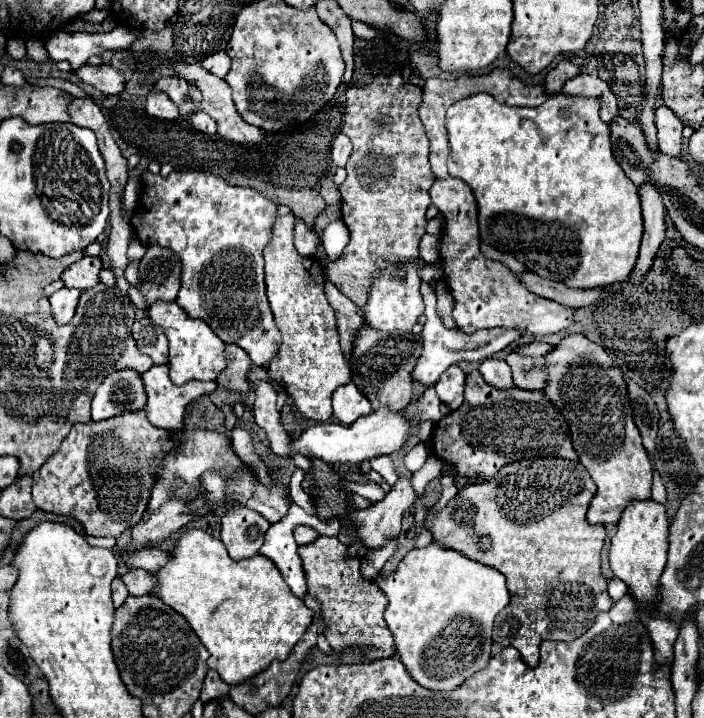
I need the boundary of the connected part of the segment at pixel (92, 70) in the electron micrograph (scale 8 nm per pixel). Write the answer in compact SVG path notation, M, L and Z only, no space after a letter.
M111 64L101 66L81 66L77 70L81 82L95 86L103 94L121 94L125 90L125 76Z

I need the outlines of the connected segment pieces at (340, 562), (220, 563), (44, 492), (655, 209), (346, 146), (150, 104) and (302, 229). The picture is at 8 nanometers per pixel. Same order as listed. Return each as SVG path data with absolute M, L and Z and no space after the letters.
M319 536L315 542L299 548L309 594L319 598L323 604L323 616L327 620L325 638L335 652L343 652L347 648L369 650L367 662L391 658L397 652L395 638L389 628L385 628L383 620L383 610L389 600L373 580L363 578L361 558L349 558L345 552L347 546L329 536Z
M187 530L169 550L169 554L169 562L155 572L157 586L149 594L163 600L169 608L173 608L189 622L189 626L195 630L211 654L207 662L209 668L215 670L227 684L237 684L251 678L255 672L267 668L267 664L273 660L285 660L313 620L313 612L287 588L275 564L265 556L257 554L235 562L229 558L223 542L203 530Z
M145 412L75 424L59 452L33 474L33 500L45 512L75 518L87 536L119 538L141 520L153 484L151 468L171 452L175 444L169 432L155 428Z
M643 184L643 188L639 188L639 194L641 194L641 206L643 206L645 232L643 232L643 242L639 250L639 264L633 268L629 276L631 284L639 284L645 278L665 238L665 208L663 208L663 202L659 200L659 190L653 184Z
M339 134L331 144L331 160L335 166L345 166L347 158L351 154L351 140L345 134Z
M153 90L147 96L147 114L159 120L179 120L179 108L175 102L169 100L169 96L161 96L159 92L155 94Z
M297 220L295 222L295 248L303 252L303 256L309 256L313 258L315 256L315 250L317 250L317 244L319 244L319 236L315 234L315 230L307 228L303 224L303 220Z

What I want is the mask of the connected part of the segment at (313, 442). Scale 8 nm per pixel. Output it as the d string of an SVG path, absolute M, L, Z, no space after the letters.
M381 406L379 410L361 416L357 422L353 422L351 426L343 426L343 424L317 424L313 428L307 428L299 440L293 440L293 448L299 450L303 456L313 456L313 458L321 458L325 462L363 462L363 460L371 460L373 456L379 454L393 454L399 448L405 446L407 438L411 436L411 422L405 416L403 410L399 412L391 412L387 406Z

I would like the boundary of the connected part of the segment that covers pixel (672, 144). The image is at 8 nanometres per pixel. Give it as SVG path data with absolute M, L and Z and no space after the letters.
M665 106L655 110L655 126L657 126L657 140L659 150L669 156L679 156L683 150L683 122Z

